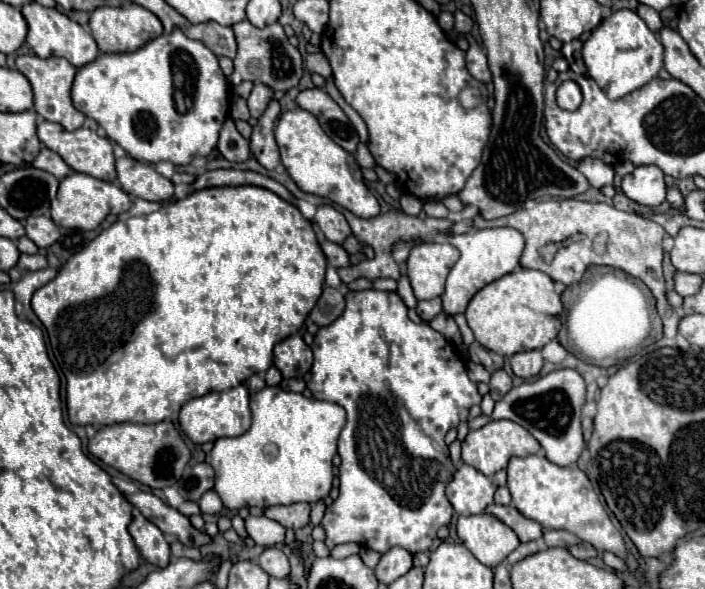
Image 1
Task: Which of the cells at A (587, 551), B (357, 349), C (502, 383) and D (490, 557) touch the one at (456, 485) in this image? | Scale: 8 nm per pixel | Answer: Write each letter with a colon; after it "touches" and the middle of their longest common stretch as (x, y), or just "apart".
A: apart
B: touches (447, 495)
C: apart
D: touches (470, 514)

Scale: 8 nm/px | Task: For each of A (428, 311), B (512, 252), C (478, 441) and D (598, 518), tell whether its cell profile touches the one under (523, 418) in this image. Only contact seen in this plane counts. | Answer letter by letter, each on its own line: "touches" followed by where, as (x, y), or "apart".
A: apart
B: apart
C: touches (523, 428)
D: touches (557, 464)

